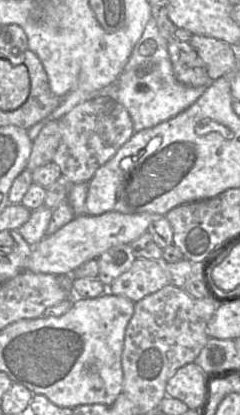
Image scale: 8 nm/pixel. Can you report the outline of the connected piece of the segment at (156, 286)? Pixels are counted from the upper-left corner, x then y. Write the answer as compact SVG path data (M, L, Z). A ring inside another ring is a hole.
M135 259L130 268L111 283L110 292L135 303L140 301L169 284L166 263L170 262L162 259Z

